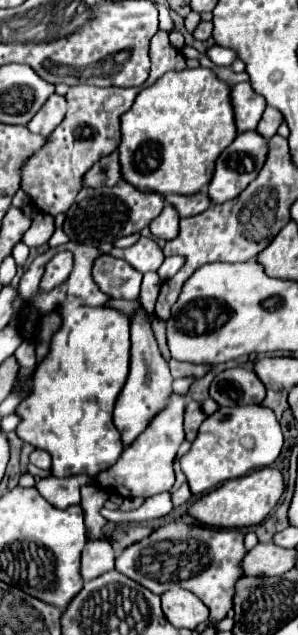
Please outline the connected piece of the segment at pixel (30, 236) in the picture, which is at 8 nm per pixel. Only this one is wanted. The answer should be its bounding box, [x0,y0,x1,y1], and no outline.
[22,213,54,247]

